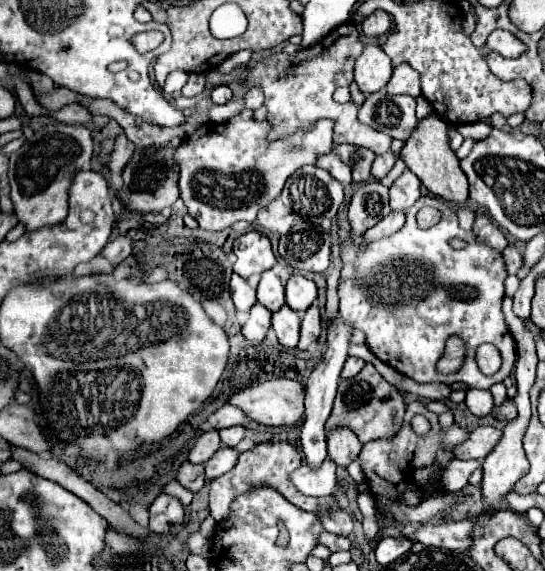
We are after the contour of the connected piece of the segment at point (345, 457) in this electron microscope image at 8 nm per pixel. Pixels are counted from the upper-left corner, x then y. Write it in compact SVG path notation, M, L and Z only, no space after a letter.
M340 427L338 431L330 431L328 435L328 457L342 469L346 469L354 459L358 459L362 443L352 431Z

